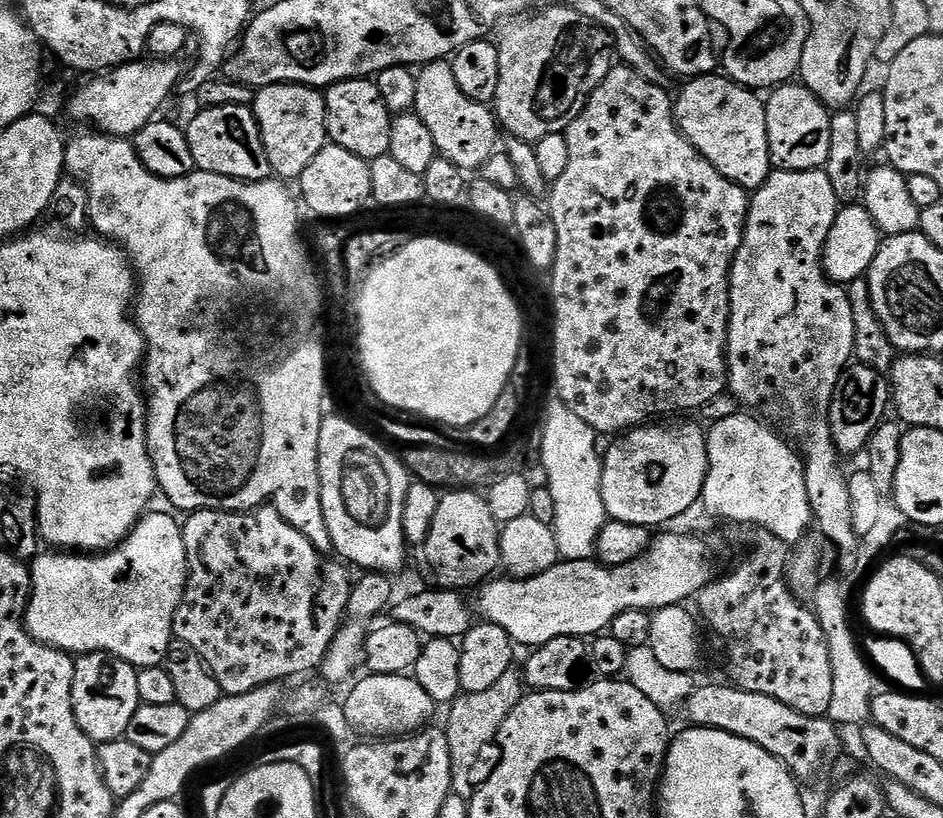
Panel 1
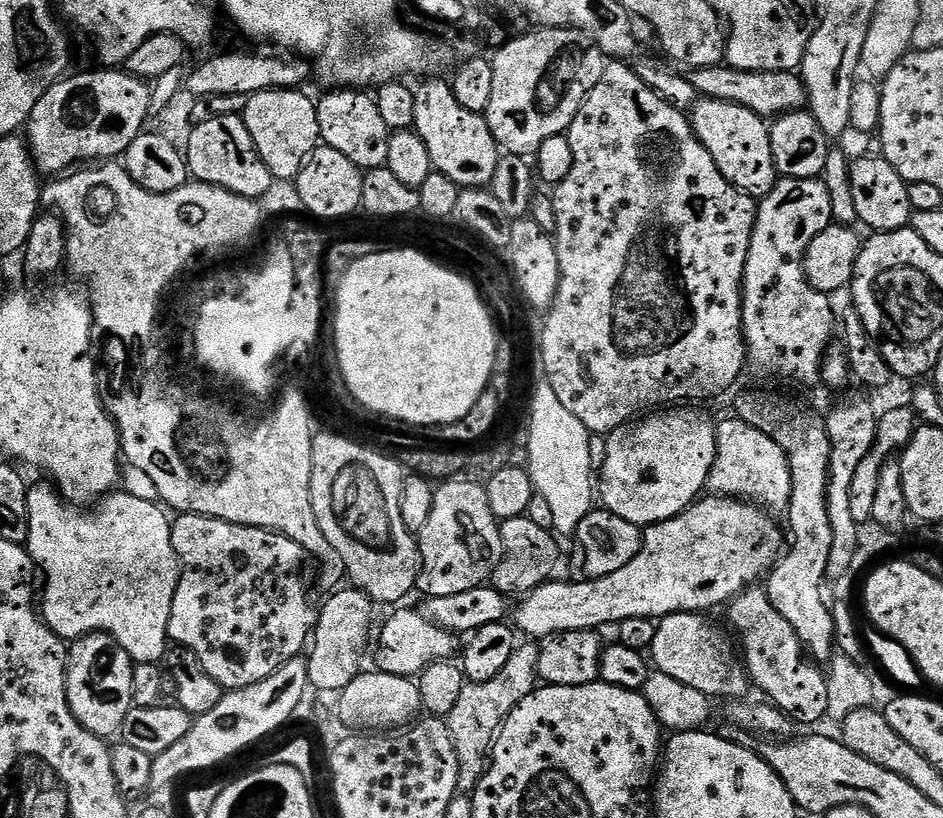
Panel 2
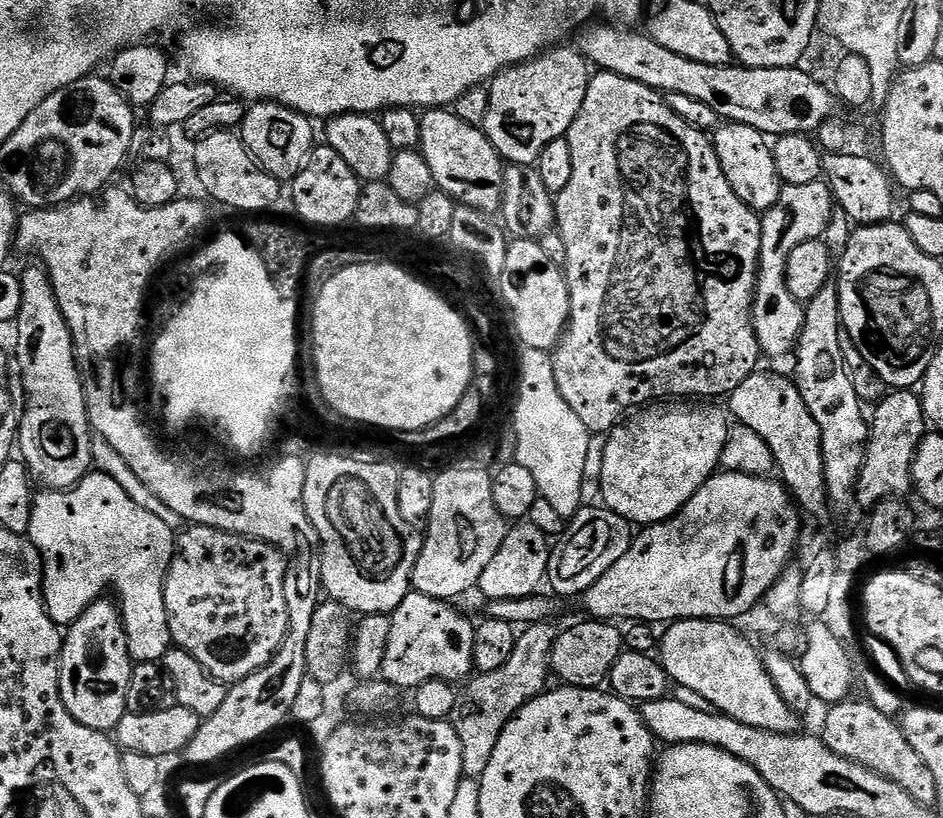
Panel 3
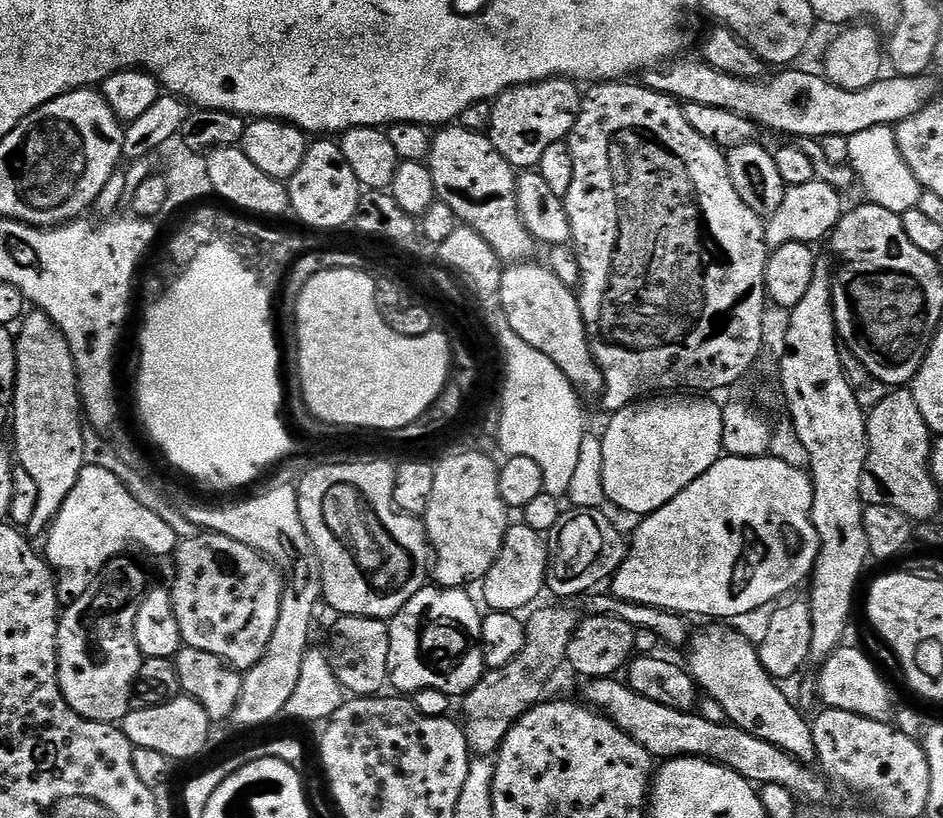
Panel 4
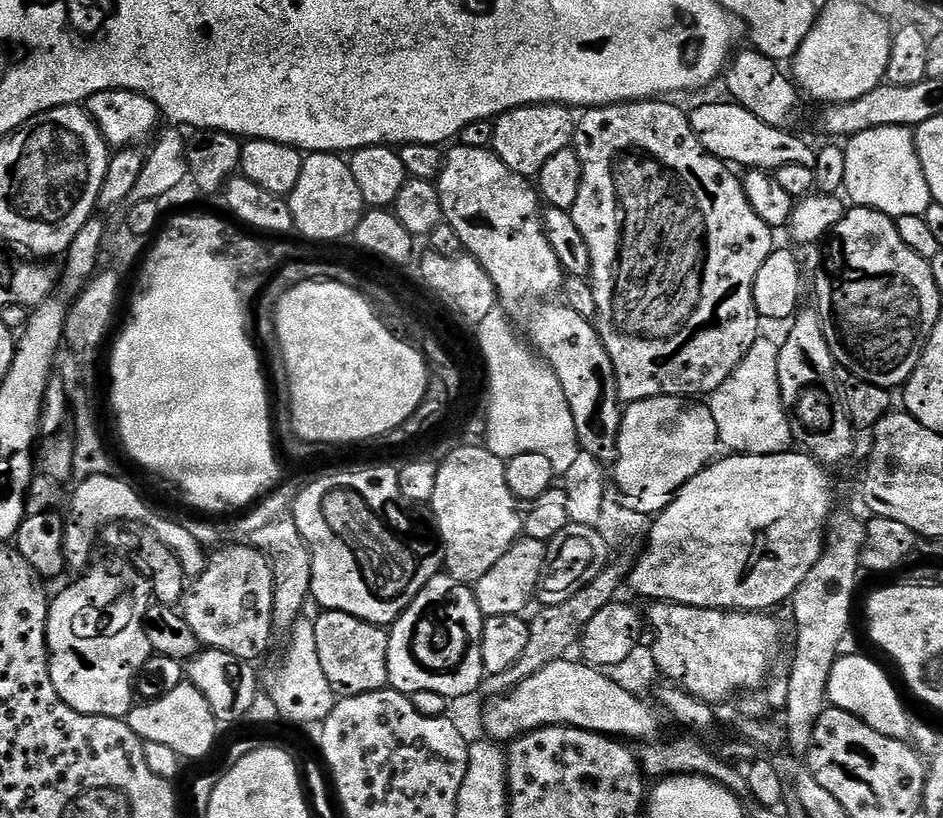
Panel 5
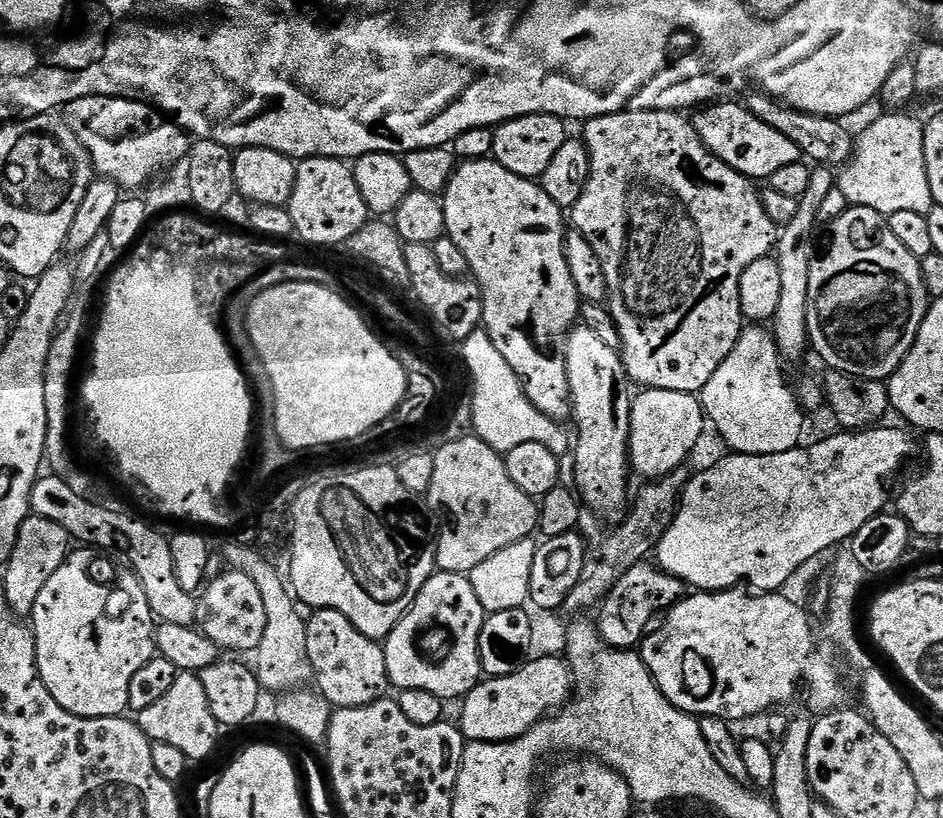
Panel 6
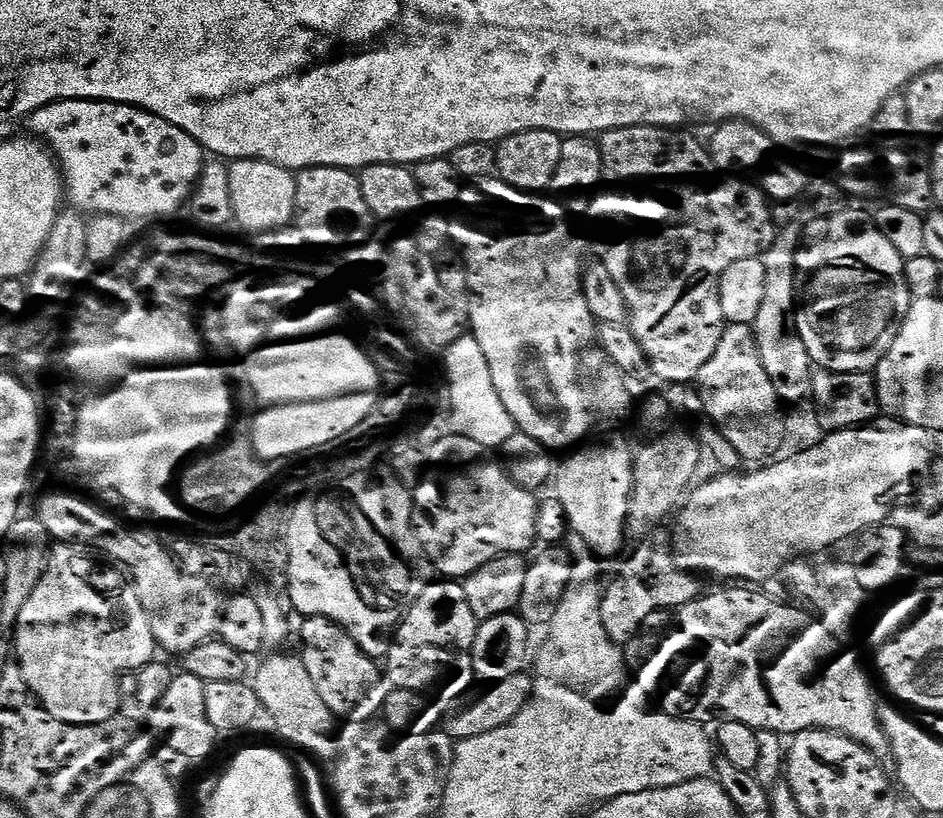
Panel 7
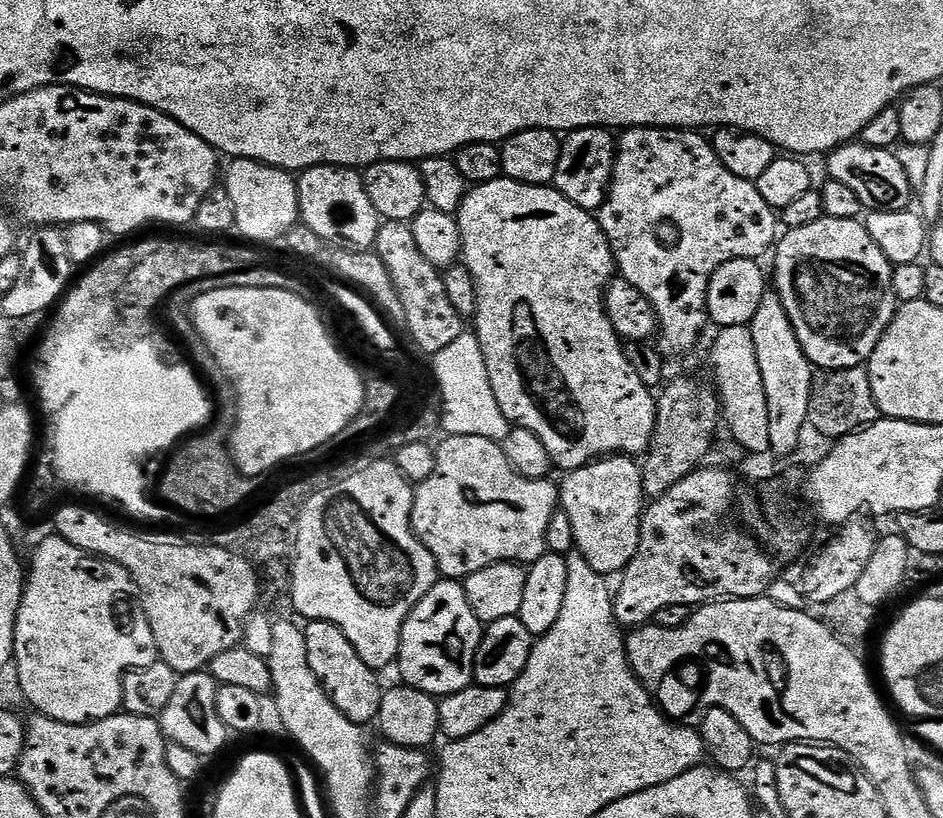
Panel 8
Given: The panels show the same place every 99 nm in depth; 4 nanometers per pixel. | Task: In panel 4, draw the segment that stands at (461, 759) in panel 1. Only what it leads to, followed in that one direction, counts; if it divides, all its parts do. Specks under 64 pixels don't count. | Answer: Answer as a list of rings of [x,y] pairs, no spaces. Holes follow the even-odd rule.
[[[575,607],[539,608],[532,610],[537,612],[527,613],[524,626],[526,646],[522,646],[522,654],[518,654],[514,662],[506,662],[506,666],[487,669],[484,677],[462,698],[464,737],[477,757],[495,757],[506,734],[510,734],[512,725],[545,699],[544,687],[551,682],[560,664],[562,668],[568,659],[570,638],[574,638],[576,628],[580,625],[581,613]]]

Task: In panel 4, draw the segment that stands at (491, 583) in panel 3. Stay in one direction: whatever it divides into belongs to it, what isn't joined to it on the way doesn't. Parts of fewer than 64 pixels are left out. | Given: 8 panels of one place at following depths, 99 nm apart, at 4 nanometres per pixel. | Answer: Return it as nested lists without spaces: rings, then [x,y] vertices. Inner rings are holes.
[[[523,522],[513,523],[509,527],[502,542],[502,550],[482,581],[485,600],[483,603],[485,605],[488,603],[487,607],[491,611],[520,614],[537,603],[535,600],[539,598],[540,591],[542,593],[545,591],[548,579],[550,548],[549,545],[548,548],[544,545],[544,540],[545,537],[541,533],[530,530],[530,526],[526,526]]]

